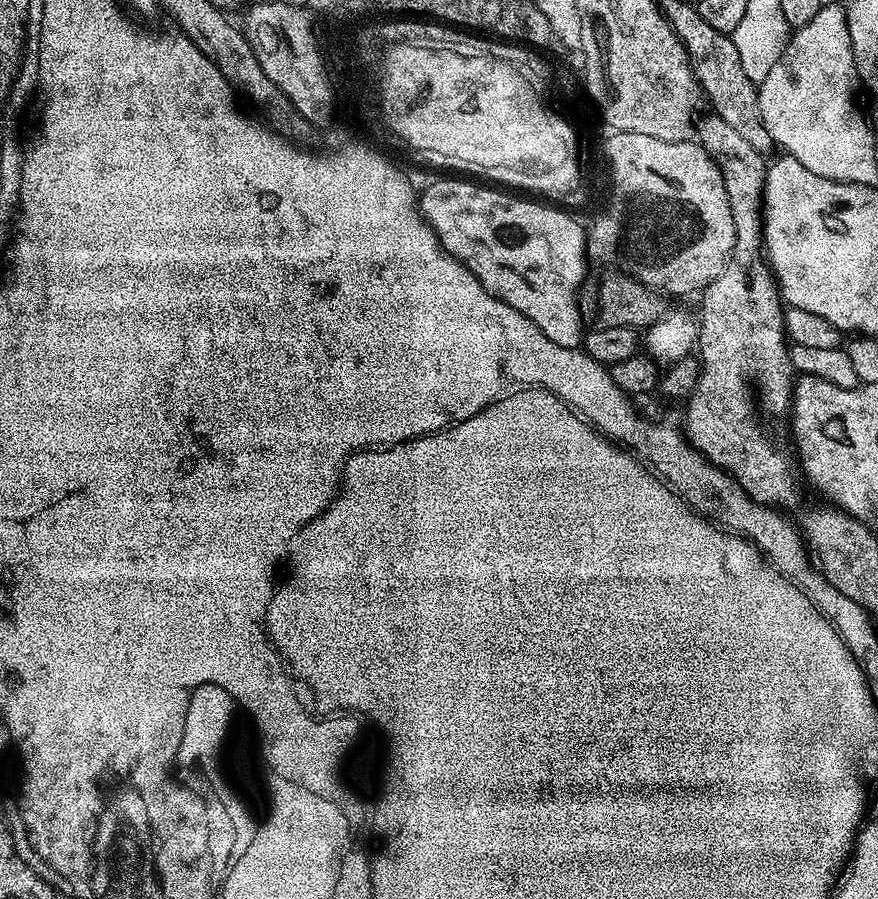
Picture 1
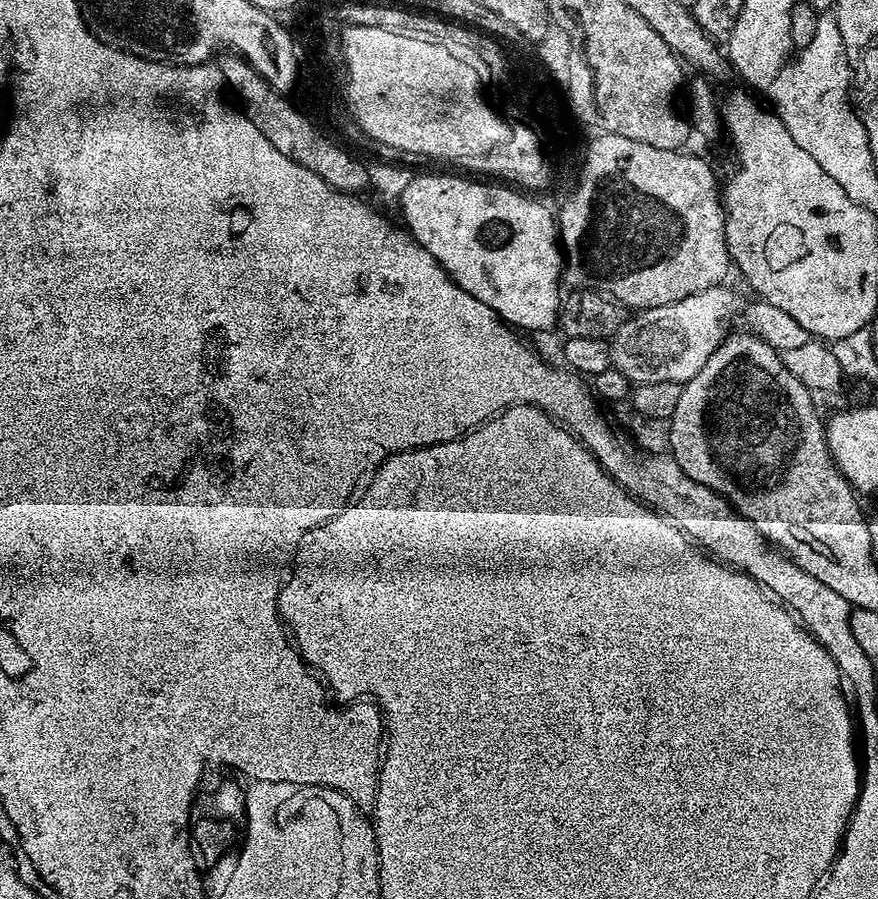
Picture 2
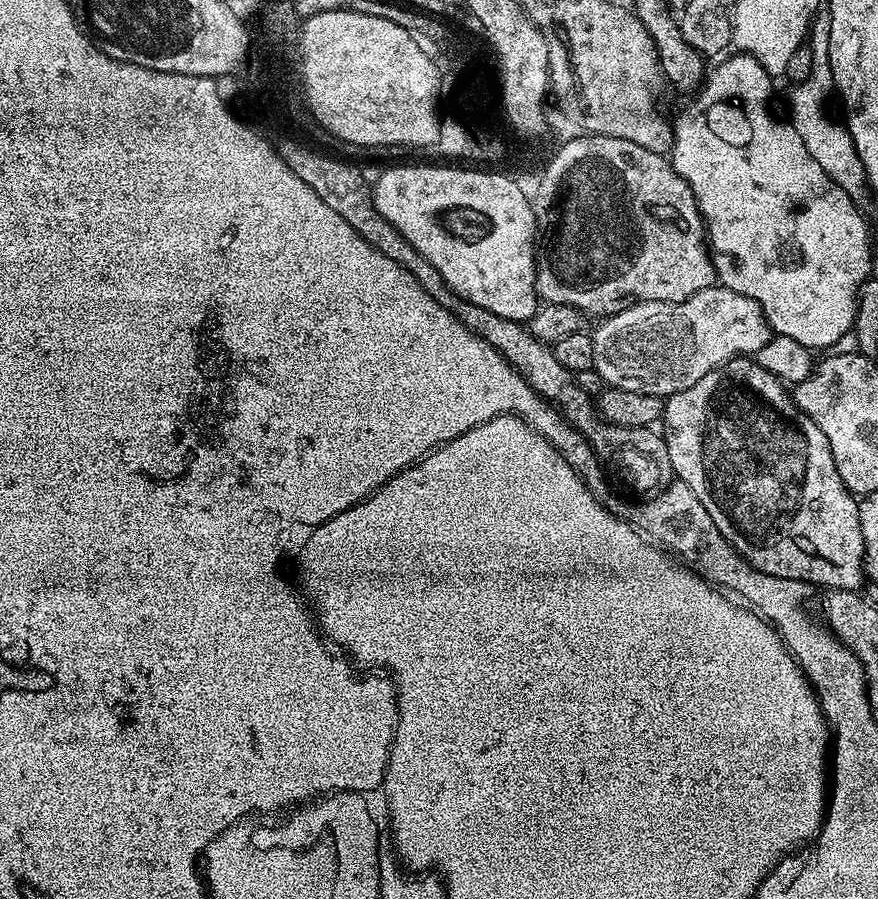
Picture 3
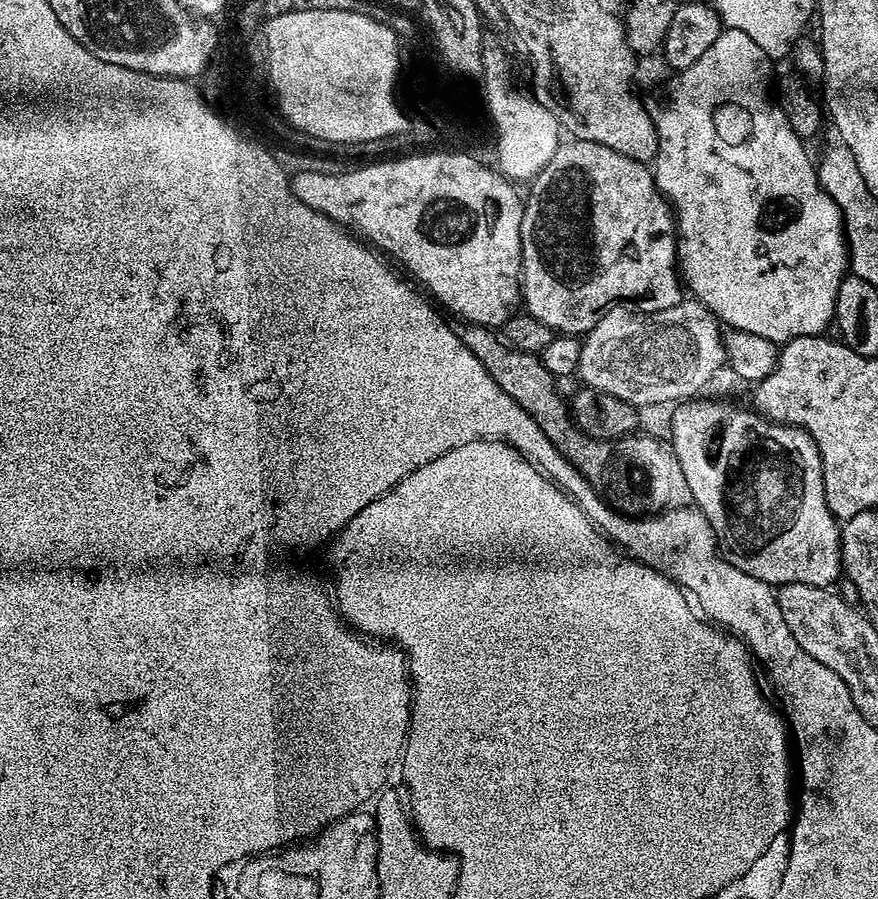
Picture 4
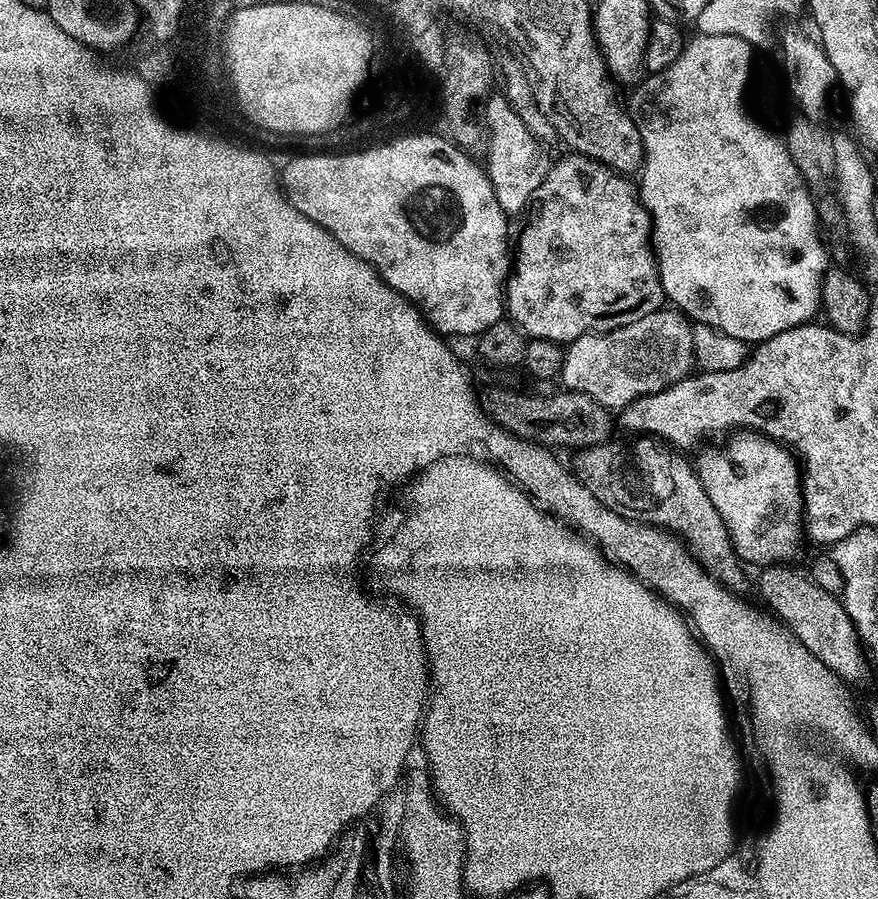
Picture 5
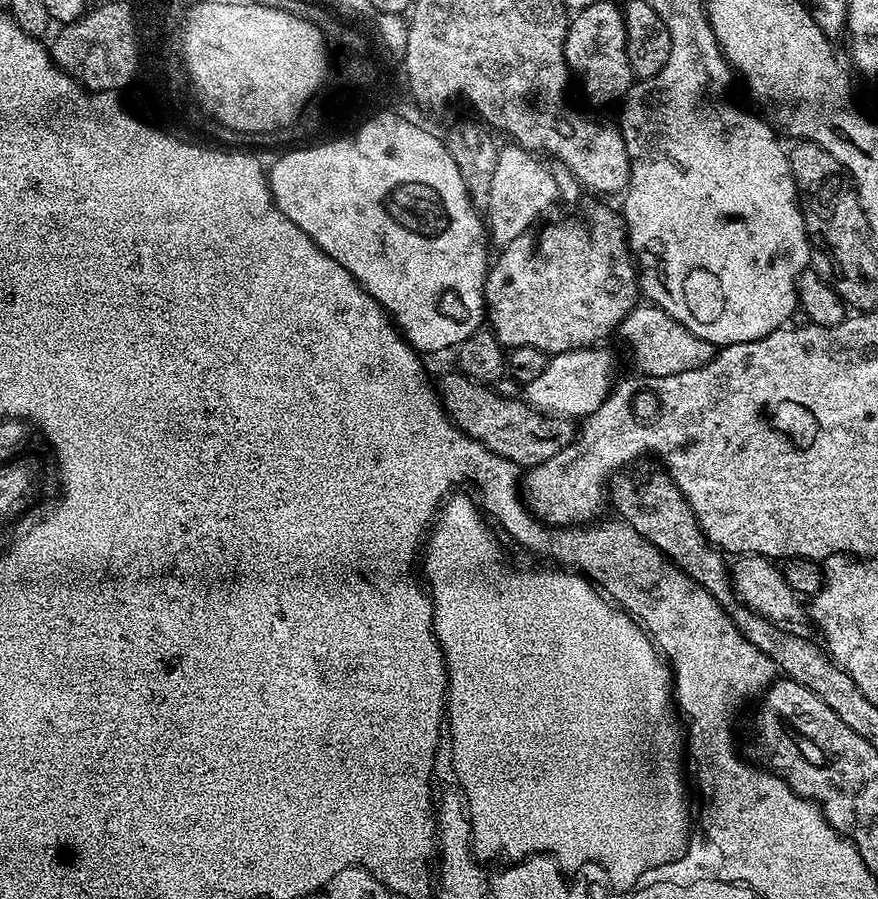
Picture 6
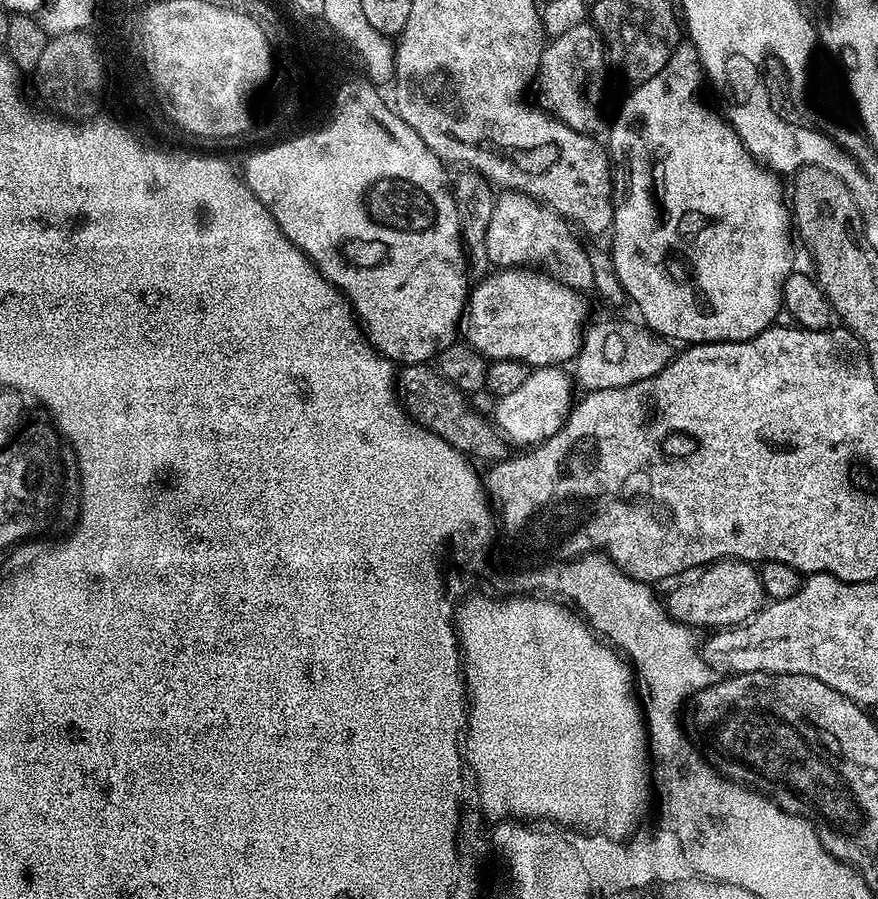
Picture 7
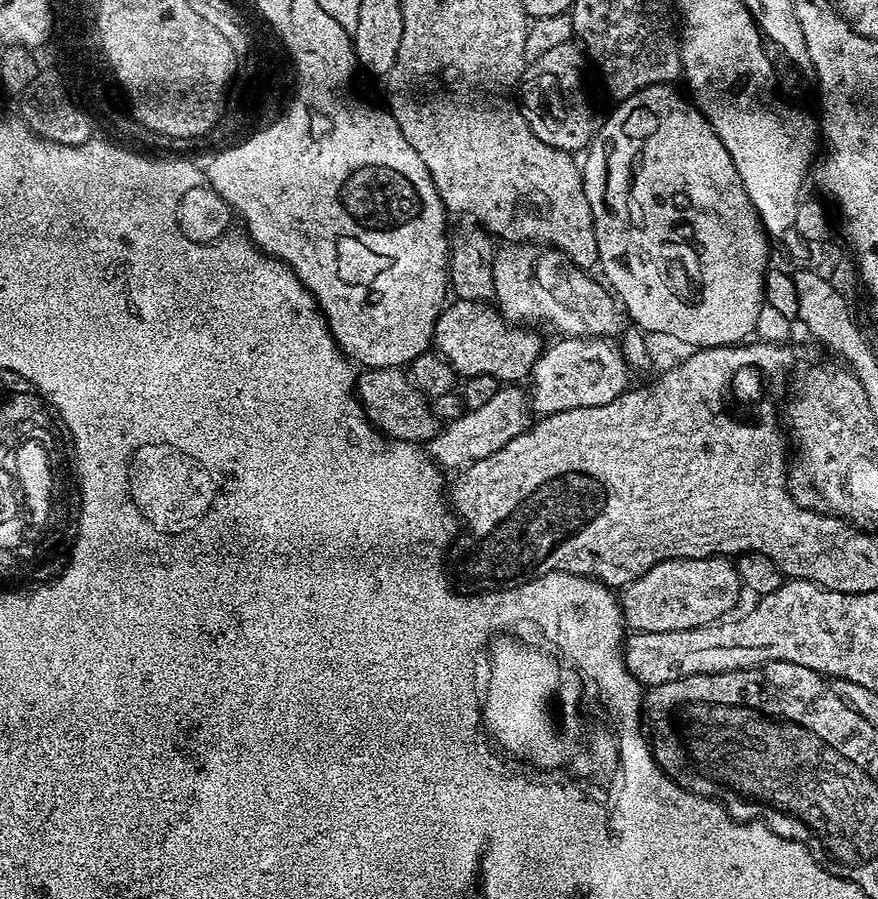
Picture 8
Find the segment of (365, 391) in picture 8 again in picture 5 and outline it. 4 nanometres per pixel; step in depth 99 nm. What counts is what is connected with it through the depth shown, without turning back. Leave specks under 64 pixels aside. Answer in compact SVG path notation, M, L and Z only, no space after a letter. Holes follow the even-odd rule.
M488 388L485 392L481 391L479 397L485 414L495 420L498 427L543 448L593 448L595 444L605 443L611 437L608 435L612 432L612 424L614 428L613 413L581 392L560 390L554 397L540 397L511 392L508 388Z

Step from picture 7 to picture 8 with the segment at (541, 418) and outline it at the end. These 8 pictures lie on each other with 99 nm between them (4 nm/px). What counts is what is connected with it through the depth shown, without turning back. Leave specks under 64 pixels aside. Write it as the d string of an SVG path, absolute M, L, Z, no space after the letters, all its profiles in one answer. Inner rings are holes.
M502 386L486 406L478 406L478 410L467 410L457 420L445 423L434 439L427 441L426 451L441 469L456 468L463 470L476 460L486 458L506 442L518 438L529 427L530 400L520 386Z

